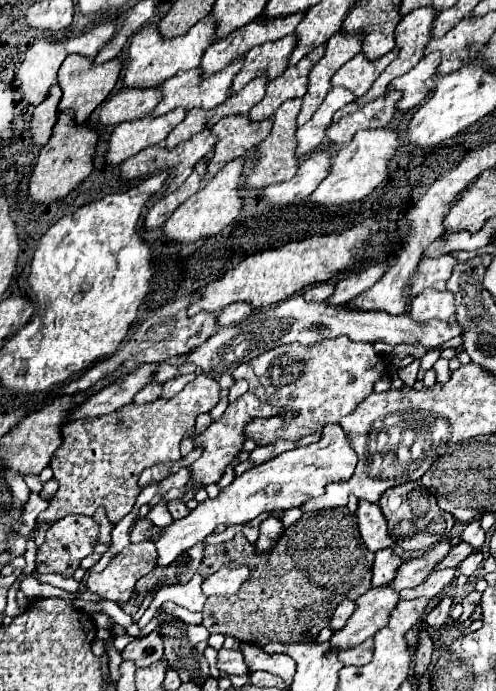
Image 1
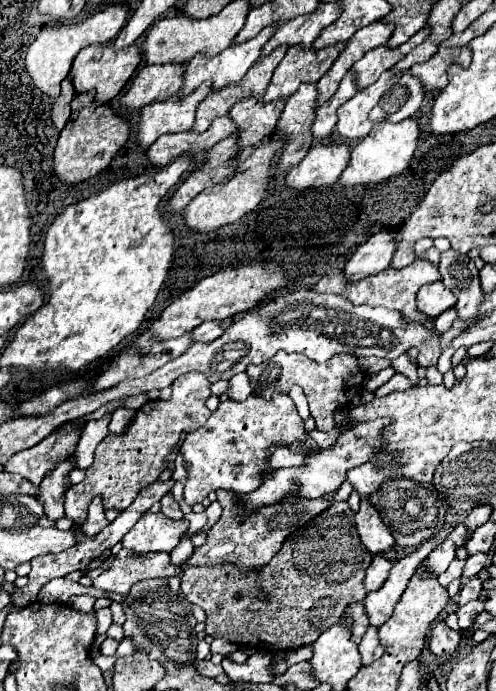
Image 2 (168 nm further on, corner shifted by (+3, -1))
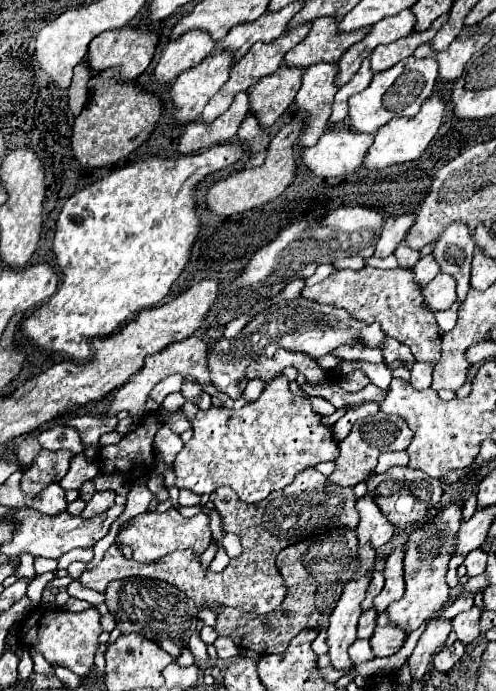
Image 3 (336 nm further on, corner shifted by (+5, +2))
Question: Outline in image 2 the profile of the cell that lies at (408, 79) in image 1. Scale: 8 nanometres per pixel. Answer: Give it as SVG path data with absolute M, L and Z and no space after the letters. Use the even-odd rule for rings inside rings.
M463 46L463 48L439 48L435 52L435 56L431 56L427 62L411 66L411 72L415 78L421 80L423 88L427 92L437 92L437 90L447 86L447 74L445 72L447 72L447 66L453 62L467 66L471 62L469 48L467 46Z

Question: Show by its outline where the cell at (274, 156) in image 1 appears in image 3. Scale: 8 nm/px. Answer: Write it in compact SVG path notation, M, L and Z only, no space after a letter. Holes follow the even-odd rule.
M315 63L303 73L303 85L295 97L295 105L307 123L307 129L299 137L301 147L315 145L327 129L333 97L339 91L335 83L337 73L337 63Z

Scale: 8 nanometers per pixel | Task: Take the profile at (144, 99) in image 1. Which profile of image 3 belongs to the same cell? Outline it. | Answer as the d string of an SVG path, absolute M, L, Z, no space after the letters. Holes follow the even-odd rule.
M191 29L183 33L179 39L171 41L165 47L153 71L153 79L161 83L169 83L177 79L179 73L183 73L185 69L191 69L193 65L201 63L207 55L211 55L215 47L217 47L217 41L213 41L211 35L201 29Z

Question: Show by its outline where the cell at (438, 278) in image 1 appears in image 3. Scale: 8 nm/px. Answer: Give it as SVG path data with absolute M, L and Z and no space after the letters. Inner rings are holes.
M365 267L361 271L335 271L321 283L313 287L305 287L301 293L305 299L317 301L321 305L343 307L351 317L363 323L379 323L381 331L387 337L393 337L407 345L417 361L439 361L441 353L441 335L437 329L437 321L431 311L423 309L423 295L415 285L415 275L411 269L375 269Z

